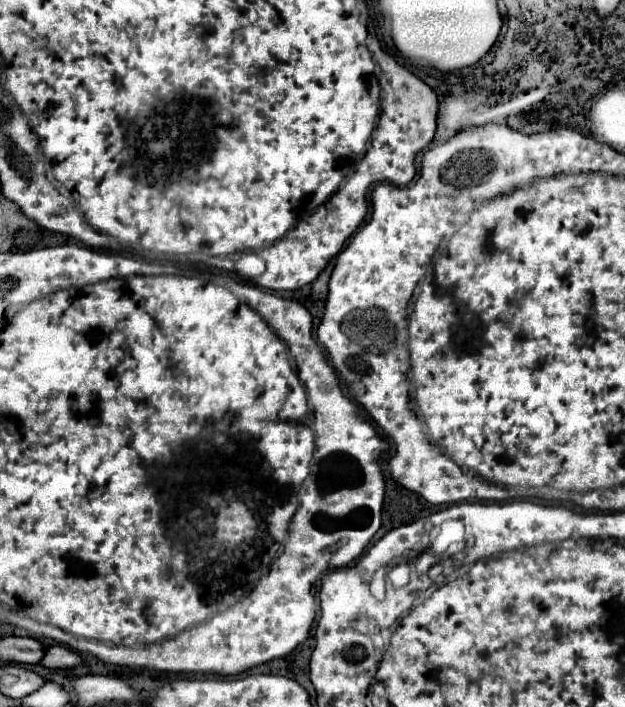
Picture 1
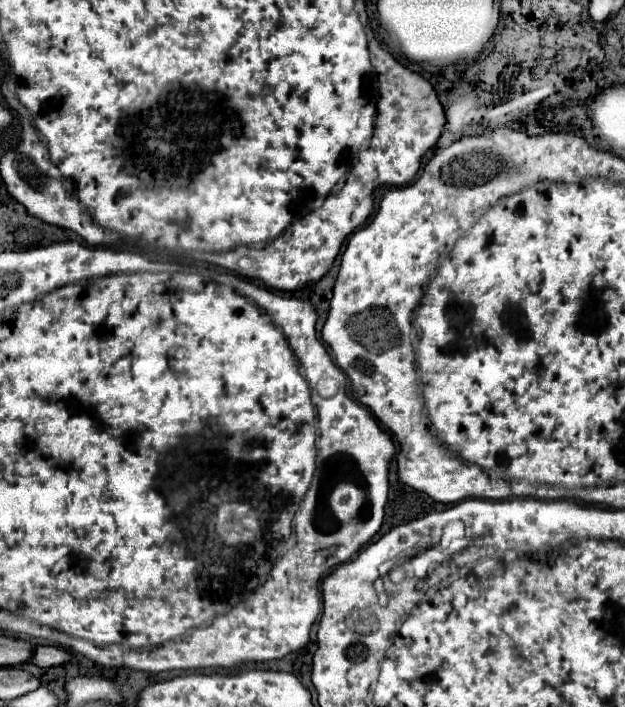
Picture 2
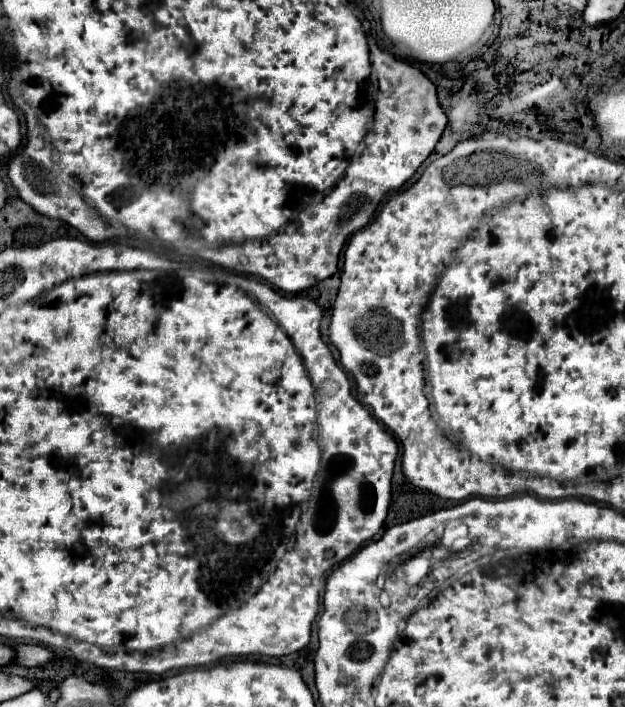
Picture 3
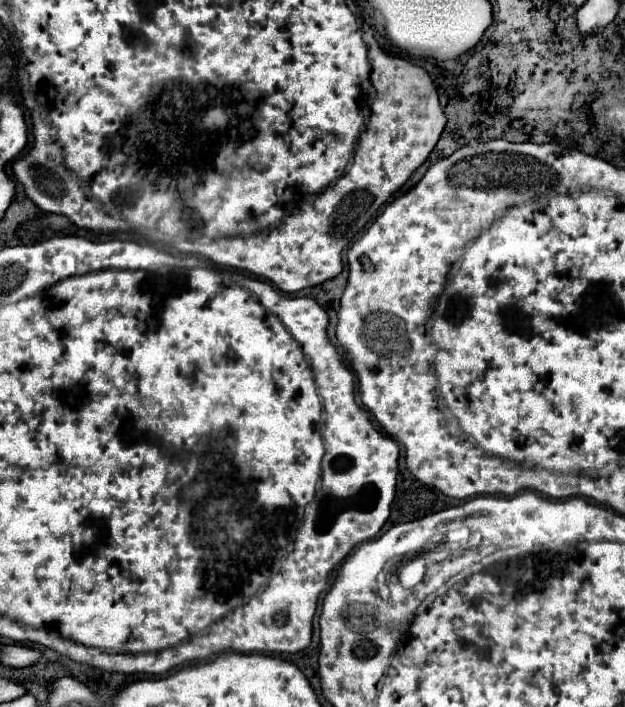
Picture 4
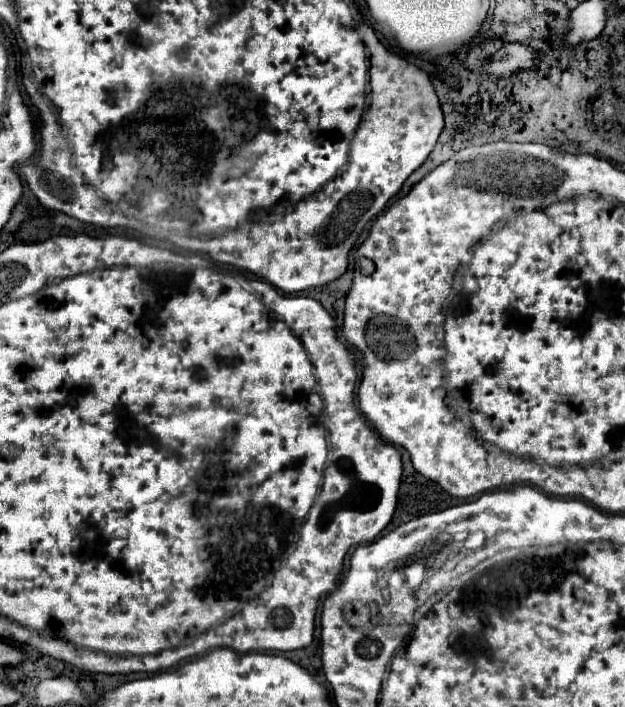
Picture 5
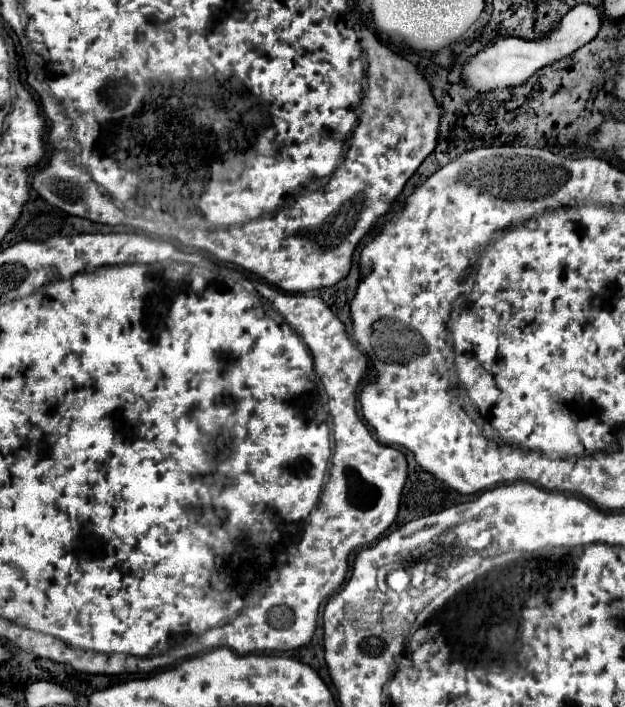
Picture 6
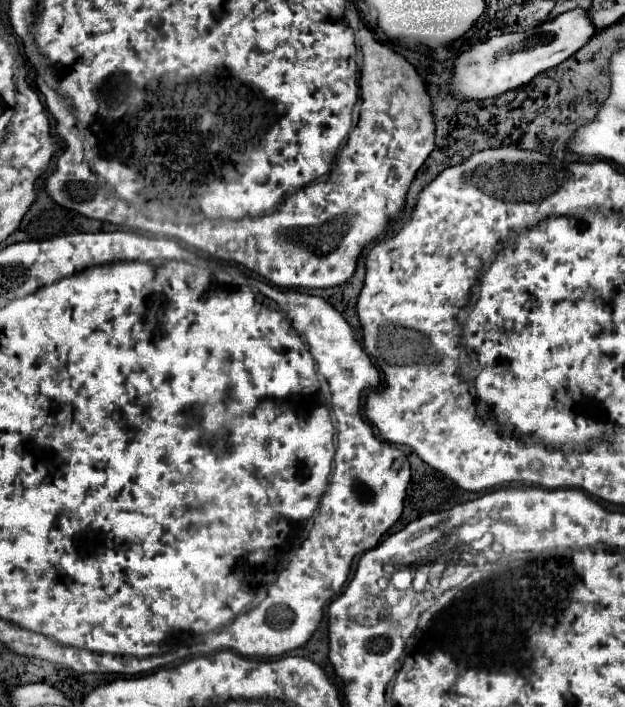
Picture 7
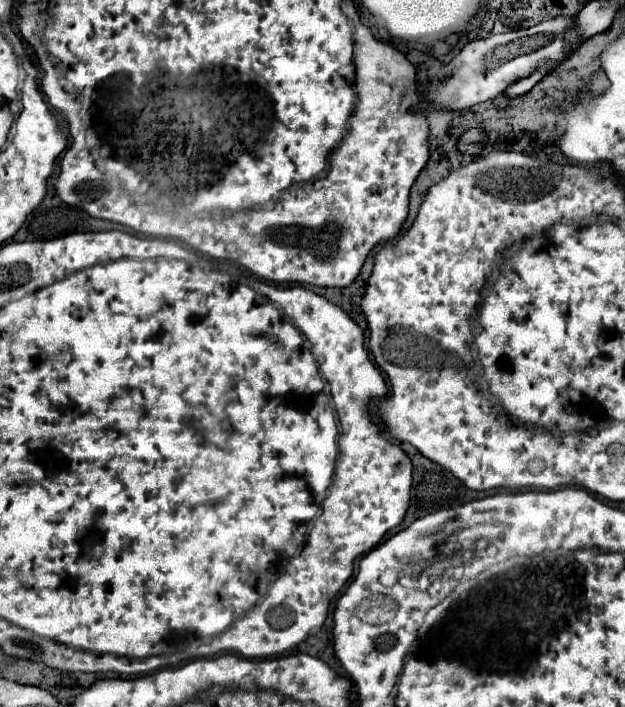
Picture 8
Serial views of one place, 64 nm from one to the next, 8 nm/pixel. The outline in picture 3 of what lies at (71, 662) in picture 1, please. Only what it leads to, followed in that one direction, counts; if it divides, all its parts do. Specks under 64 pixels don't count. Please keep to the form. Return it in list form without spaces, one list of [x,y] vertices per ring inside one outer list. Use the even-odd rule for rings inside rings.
[[[18,644],[14,648],[16,652],[16,658],[14,658],[14,664],[20,664],[20,666],[26,666],[26,668],[32,668],[32,666],[44,666],[48,664],[54,654],[42,646],[30,646],[30,644]]]

